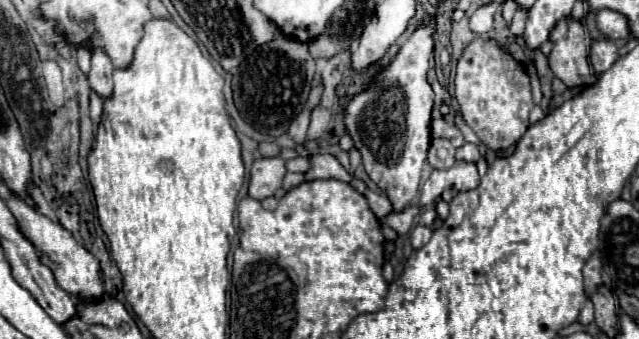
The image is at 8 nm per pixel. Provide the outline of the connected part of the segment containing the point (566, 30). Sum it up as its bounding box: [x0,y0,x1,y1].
[549,17,597,85]

